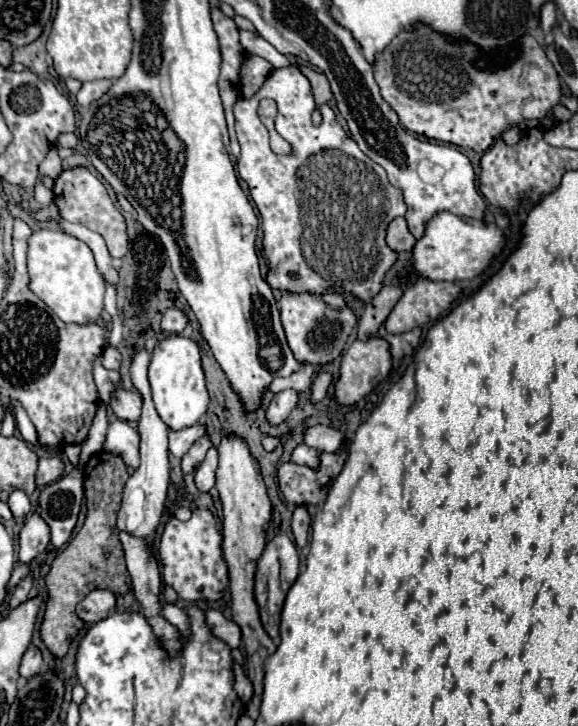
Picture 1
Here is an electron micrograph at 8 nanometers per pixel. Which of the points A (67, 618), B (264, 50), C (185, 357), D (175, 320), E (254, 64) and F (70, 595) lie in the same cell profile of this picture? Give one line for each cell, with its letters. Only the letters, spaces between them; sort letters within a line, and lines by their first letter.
A F
B
C
D
E

